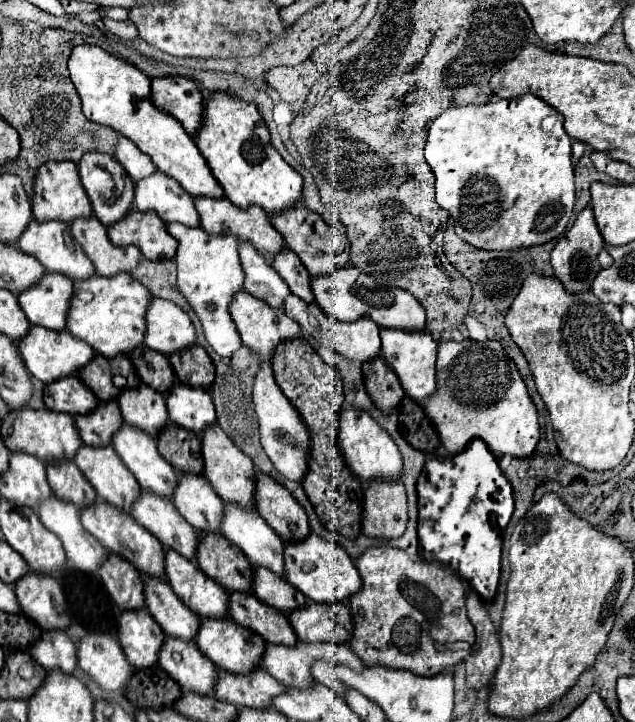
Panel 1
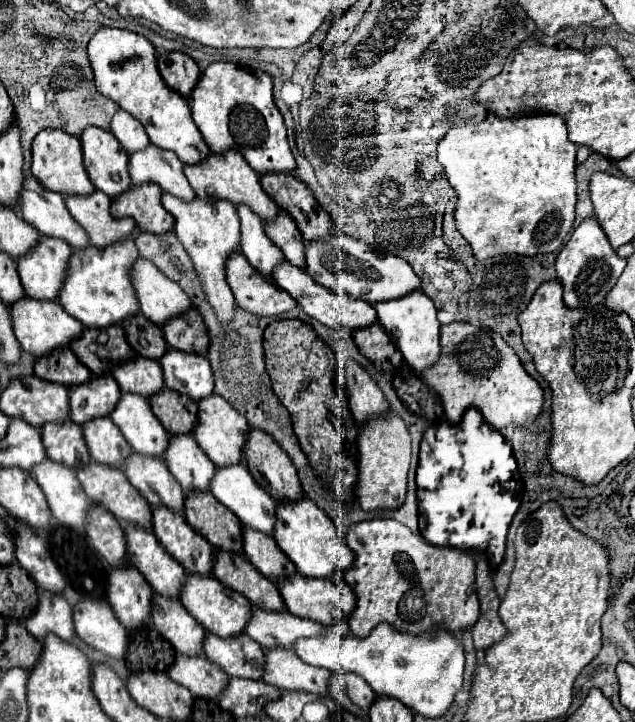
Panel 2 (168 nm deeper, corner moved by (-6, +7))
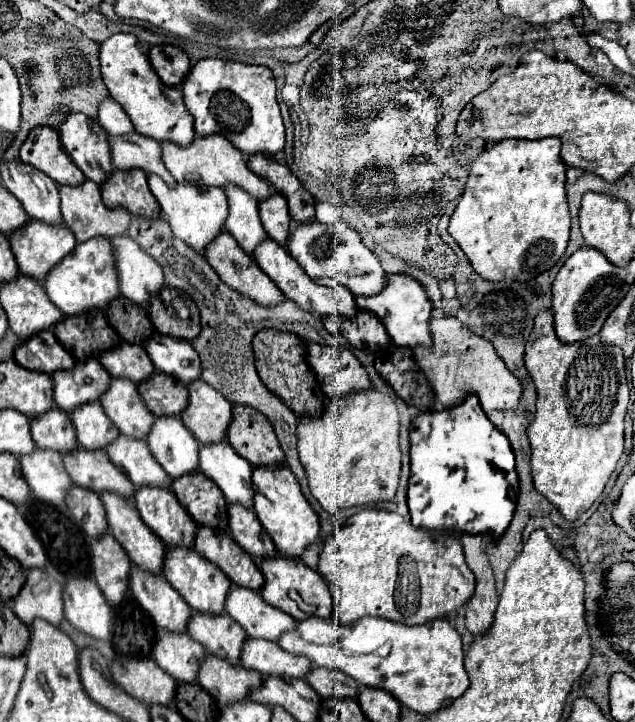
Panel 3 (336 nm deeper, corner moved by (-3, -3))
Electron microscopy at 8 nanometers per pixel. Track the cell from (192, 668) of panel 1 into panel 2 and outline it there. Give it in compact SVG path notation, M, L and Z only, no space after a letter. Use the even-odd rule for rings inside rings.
M162 594L152 596L152 622L156 630L180 652L200 654L204 640L204 626L180 604L178 598L162 598Z

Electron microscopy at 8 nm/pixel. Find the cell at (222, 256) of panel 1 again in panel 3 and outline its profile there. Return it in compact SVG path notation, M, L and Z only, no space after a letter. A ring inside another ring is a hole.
M149 176L149 188L157 198L163 216L167 218L173 236L191 246L199 256L205 254L205 248L225 230L229 206L227 196L221 188L195 188L191 184L177 184L177 188L167 188L159 176Z

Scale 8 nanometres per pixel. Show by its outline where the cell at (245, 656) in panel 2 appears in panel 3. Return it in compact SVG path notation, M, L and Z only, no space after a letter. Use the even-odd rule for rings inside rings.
M227 614L215 616L191 616L187 634L197 640L207 652L211 652L217 658L227 660L229 664L239 664L241 650L247 640L247 634L235 620L231 620Z

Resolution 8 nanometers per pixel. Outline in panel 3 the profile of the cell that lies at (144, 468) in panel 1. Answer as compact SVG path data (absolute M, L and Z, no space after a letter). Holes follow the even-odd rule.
M113 380L109 390L101 396L101 406L123 436L145 440L151 432L155 416L143 404L133 382Z

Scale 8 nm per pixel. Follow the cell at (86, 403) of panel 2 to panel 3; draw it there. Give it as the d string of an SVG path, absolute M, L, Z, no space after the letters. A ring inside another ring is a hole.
M99 360L91 364L75 364L75 372L57 372L55 380L55 406L67 414L75 408L99 402L101 394L107 392L111 384L111 376L101 368Z

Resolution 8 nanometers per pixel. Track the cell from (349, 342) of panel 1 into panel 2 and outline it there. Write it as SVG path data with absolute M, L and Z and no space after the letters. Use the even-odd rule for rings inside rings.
M288 260L282 262L282 266L278 266L278 270L274 270L274 280L278 280L278 286L284 288L300 306L302 310L316 318L318 322L330 326L330 328L364 328L370 326L372 322L376 322L376 310L370 306L370 302L360 300L360 298L350 298L350 294L334 294L332 290L326 290L324 286L318 286L306 270L292 266Z

